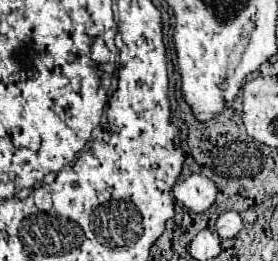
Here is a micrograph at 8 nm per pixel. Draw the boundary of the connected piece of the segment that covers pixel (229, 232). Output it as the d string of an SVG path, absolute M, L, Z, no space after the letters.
M232 210L222 212L216 220L216 232L220 238L234 238L242 228L244 228L244 224L242 224L240 214L232 212Z

